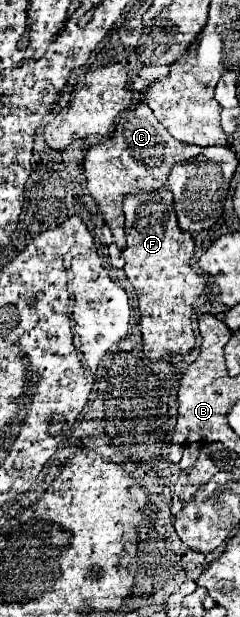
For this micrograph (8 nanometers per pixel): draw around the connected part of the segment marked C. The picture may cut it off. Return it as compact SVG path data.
M140 102L136 108L128 108L128 116L122 116L114 130L114 136L88 149L84 158L86 186L96 204L100 206L104 222L110 226L118 248L126 246L122 198L128 192L156 190L164 186L172 166L198 156L200 150L200 146L184 144L172 138L170 132L156 120L154 112L144 102Z

